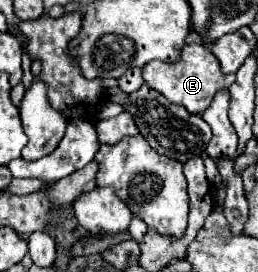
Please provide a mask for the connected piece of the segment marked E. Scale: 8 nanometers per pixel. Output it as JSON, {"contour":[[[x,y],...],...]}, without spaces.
{"contour":[[[186,44],[180,52],[180,60],[176,60],[176,62],[154,60],[154,62],[146,64],[142,68],[142,78],[152,90],[160,92],[170,102],[188,108],[188,112],[192,112],[192,114],[198,114],[204,108],[208,108],[214,94],[234,82],[234,74],[222,74],[216,56],[212,56],[212,52],[208,48],[204,48],[202,44]]]}

